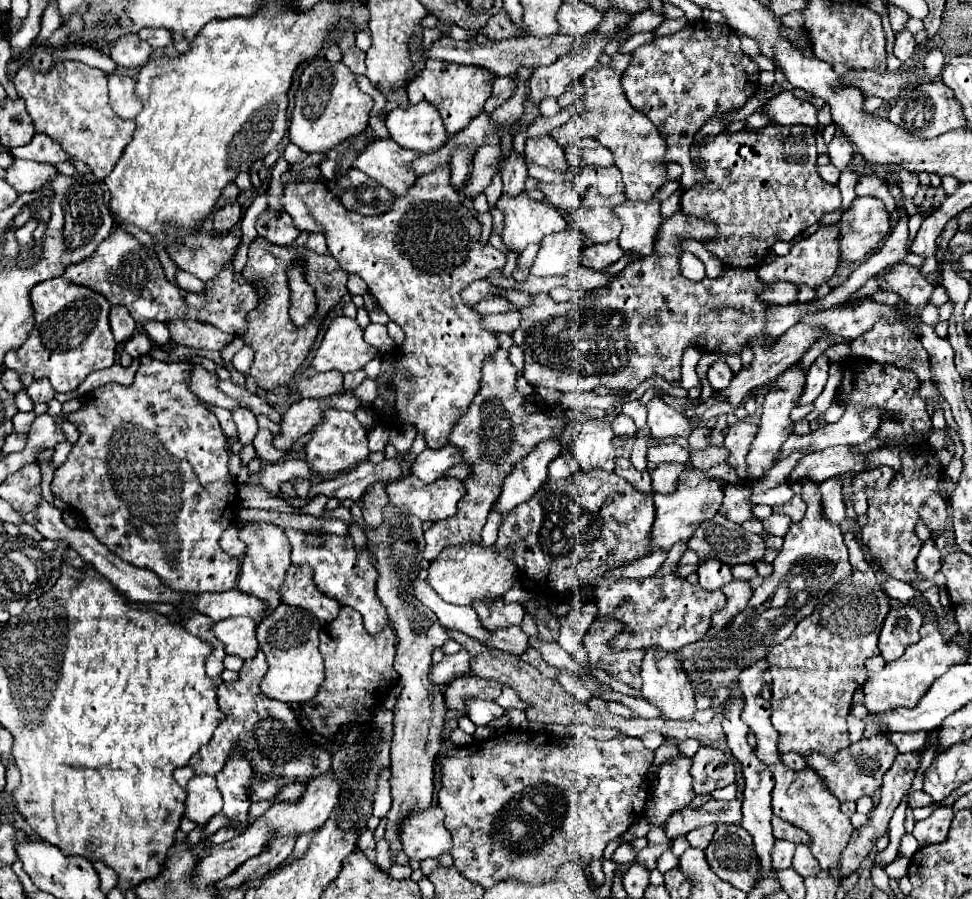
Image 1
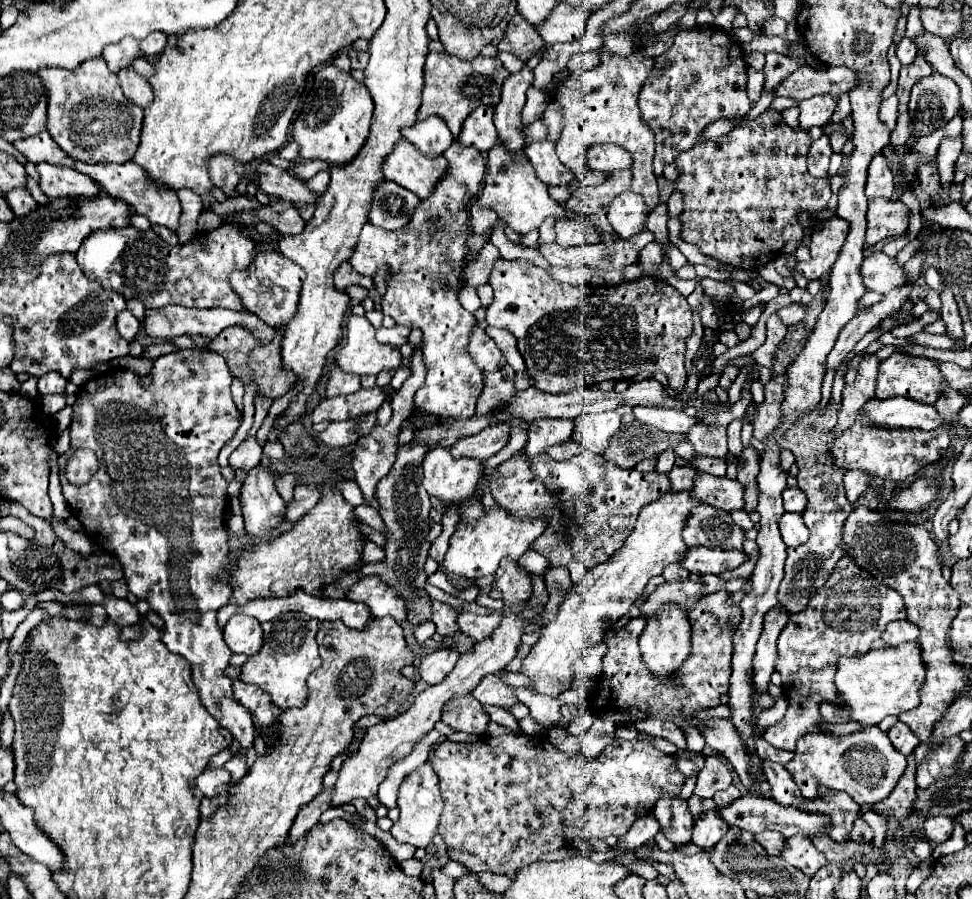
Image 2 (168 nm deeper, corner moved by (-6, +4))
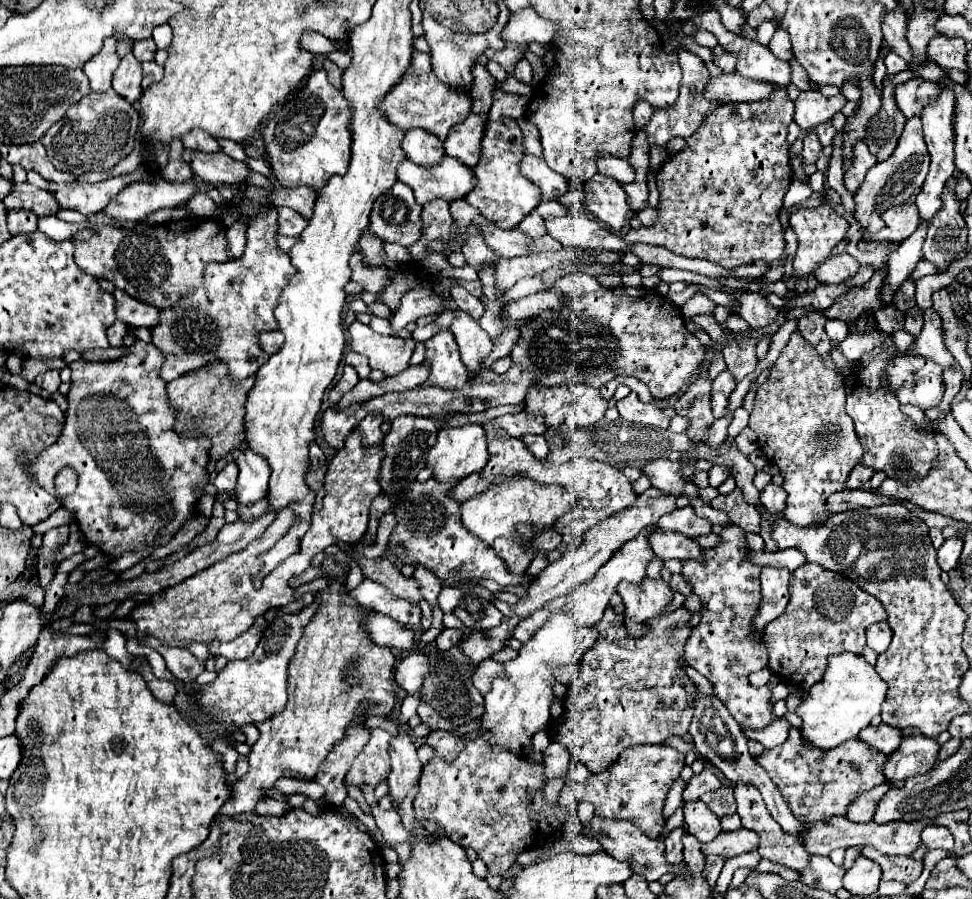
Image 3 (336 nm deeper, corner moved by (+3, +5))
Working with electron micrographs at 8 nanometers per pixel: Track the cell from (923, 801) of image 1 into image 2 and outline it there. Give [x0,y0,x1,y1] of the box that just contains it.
[872,754,916,818]

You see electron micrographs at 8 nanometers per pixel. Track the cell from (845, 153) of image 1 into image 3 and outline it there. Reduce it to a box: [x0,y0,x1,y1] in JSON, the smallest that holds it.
[815,121,835,147]

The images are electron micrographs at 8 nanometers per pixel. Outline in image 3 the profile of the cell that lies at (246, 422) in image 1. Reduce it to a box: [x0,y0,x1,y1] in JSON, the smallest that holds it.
[215,461,239,495]

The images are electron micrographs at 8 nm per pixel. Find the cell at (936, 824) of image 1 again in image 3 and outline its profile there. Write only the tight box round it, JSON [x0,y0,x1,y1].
[923,825,953,849]

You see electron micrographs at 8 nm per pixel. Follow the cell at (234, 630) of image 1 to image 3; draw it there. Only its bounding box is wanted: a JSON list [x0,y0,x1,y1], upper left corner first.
[217,615,267,661]

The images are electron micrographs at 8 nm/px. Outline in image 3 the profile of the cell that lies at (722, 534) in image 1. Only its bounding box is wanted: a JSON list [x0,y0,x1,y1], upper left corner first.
[659,505,713,539]

